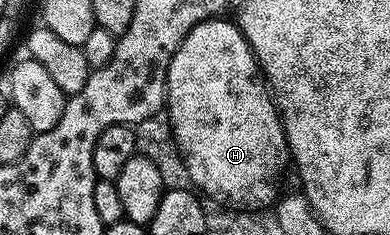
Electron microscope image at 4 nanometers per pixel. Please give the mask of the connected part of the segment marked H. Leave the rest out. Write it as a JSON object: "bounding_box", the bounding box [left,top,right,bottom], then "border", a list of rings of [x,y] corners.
{"bounding_box":[165,18,290,210],"border":[[[214,18],[204,20],[202,24],[196,24],[183,38],[183,42],[177,47],[177,52],[171,58],[171,66],[167,74],[167,86],[165,87],[167,101],[167,119],[173,128],[173,136],[177,139],[177,149],[189,171],[189,184],[198,193],[204,194],[208,199],[217,203],[228,205],[234,209],[265,210],[278,199],[277,187],[281,184],[281,175],[285,172],[285,160],[290,159],[289,143],[285,140],[285,127],[281,124],[281,118],[277,111],[277,105],[261,75],[261,69],[257,66],[257,60],[253,57],[253,51],[249,49],[249,43],[236,23],[229,18]]]}

